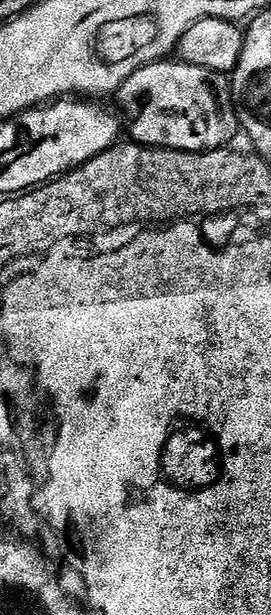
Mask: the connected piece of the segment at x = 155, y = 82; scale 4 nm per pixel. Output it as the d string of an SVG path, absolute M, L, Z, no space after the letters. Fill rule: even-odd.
M165 58L155 64L142 66L118 89L120 104L136 116L132 128L136 131L135 143L146 148L169 148L175 152L217 152L220 148L228 148L236 132L241 131L240 117L234 97L229 91L227 75L211 72L202 66L190 66L179 58Z

